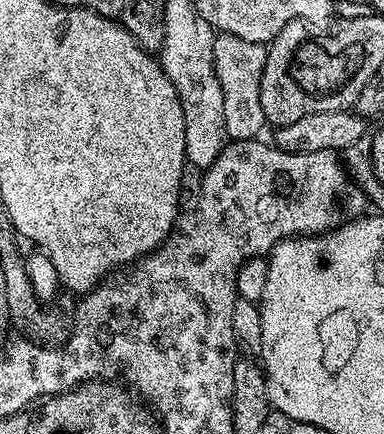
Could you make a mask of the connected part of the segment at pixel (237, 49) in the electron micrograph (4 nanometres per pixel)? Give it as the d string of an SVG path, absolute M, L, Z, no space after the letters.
M216 34L213 45L215 76L225 97L225 129L228 140L257 139L267 123L261 107L261 77L267 60L267 47L262 43L241 41L236 35Z

